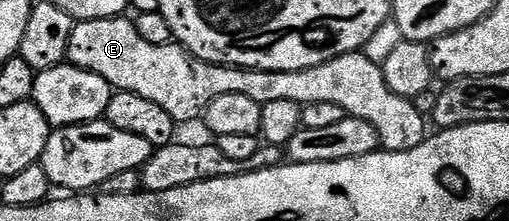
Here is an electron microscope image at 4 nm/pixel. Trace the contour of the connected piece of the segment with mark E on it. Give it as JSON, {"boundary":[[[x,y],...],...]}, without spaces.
{"boundary":[[[128,17],[104,18],[103,20],[87,20],[77,22],[71,32],[68,61],[87,72],[95,72],[95,76],[103,76],[114,91],[135,92],[135,96],[143,96],[143,100],[152,100],[159,104],[163,112],[172,116],[174,122],[195,120],[204,115],[205,109],[219,96],[238,94],[251,96],[251,100],[259,103],[271,100],[295,100],[295,104],[339,104],[345,115],[359,120],[367,120],[379,132],[382,147],[388,152],[411,152],[411,148],[419,148],[427,137],[426,115],[415,108],[415,104],[403,96],[395,96],[391,88],[387,88],[387,80],[383,80],[380,65],[368,58],[368,53],[358,52],[347,56],[335,56],[335,60],[327,60],[327,64],[318,64],[315,68],[303,68],[299,72],[271,72],[270,70],[243,70],[240,66],[220,66],[214,62],[205,62],[202,58],[194,58],[184,46],[170,44],[160,46],[151,44],[139,36],[136,21]]]}

